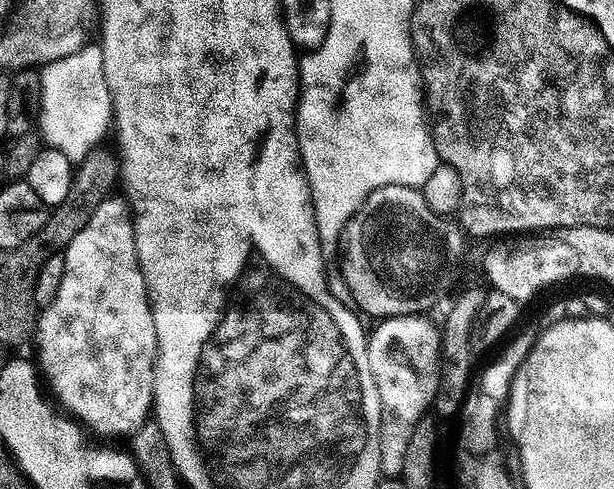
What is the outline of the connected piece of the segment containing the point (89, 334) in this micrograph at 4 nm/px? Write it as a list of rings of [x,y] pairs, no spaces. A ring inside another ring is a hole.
[[[118,196],[106,197],[101,207],[89,215],[89,223],[73,235],[63,250],[64,273],[51,301],[38,310],[33,345],[39,348],[37,365],[45,381],[47,376],[49,389],[51,384],[53,397],[55,392],[54,400],[70,416],[82,422],[92,434],[127,439],[142,427],[152,412],[155,356],[159,354],[159,348],[157,327],[153,327],[151,300],[147,298],[147,284],[137,259],[131,206]]]

